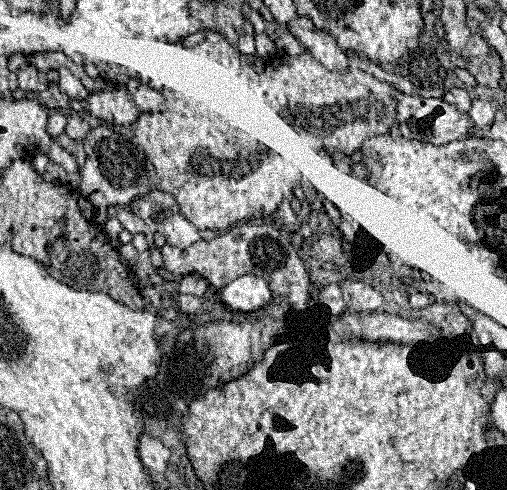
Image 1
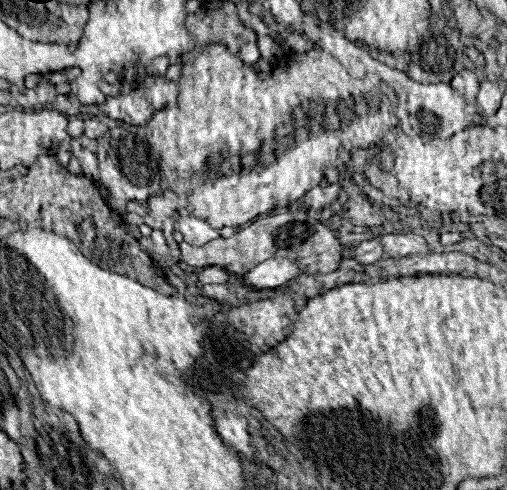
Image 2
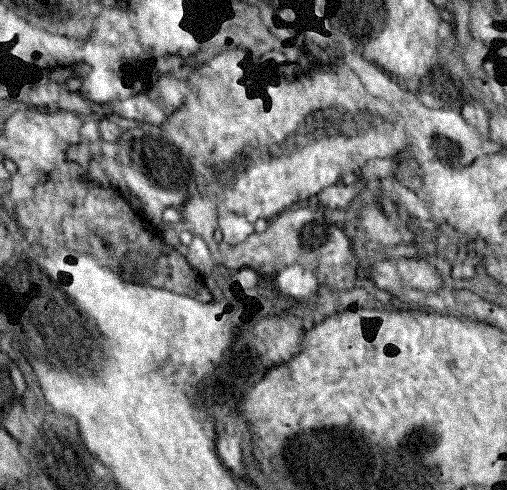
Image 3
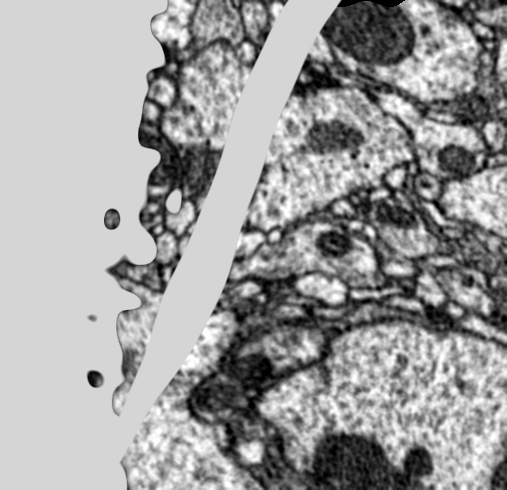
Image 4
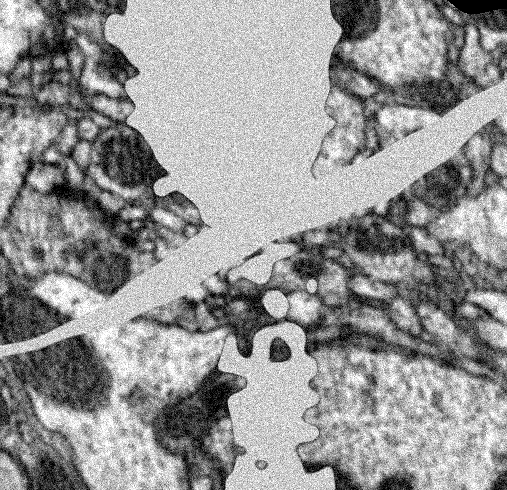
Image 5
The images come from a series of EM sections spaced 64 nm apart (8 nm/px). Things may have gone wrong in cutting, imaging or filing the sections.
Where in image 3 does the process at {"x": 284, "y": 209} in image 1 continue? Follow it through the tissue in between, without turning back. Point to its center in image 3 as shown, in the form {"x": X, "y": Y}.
{"x": 335, "y": 198}

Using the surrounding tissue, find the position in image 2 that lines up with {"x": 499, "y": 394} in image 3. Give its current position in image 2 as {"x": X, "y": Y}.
{"x": 491, "y": 362}

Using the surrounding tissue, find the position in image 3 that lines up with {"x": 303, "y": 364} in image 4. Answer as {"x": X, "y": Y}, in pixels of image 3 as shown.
{"x": 275, "y": 363}

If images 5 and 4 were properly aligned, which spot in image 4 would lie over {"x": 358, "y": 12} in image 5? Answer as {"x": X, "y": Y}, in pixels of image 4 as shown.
{"x": 391, "y": 38}

